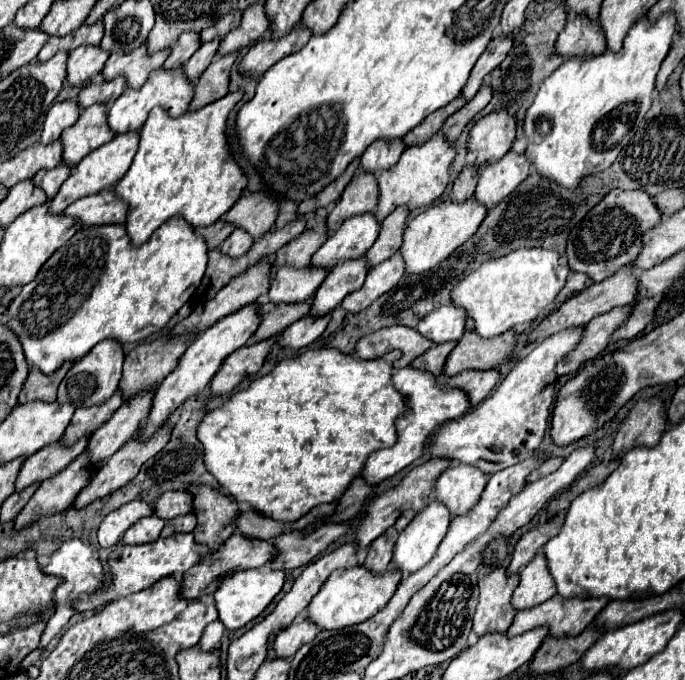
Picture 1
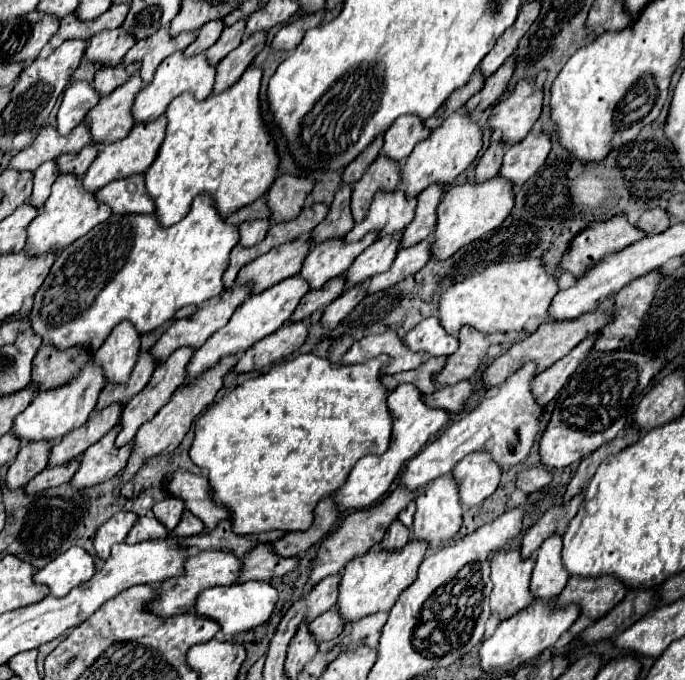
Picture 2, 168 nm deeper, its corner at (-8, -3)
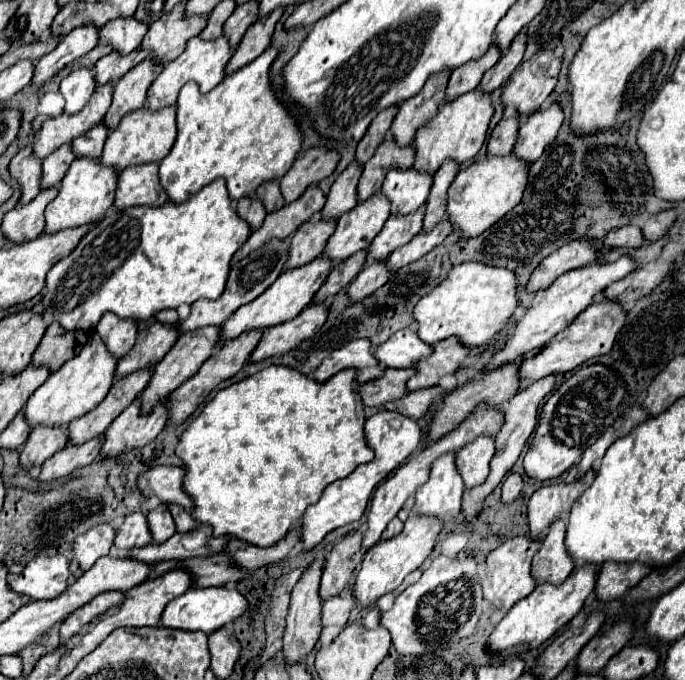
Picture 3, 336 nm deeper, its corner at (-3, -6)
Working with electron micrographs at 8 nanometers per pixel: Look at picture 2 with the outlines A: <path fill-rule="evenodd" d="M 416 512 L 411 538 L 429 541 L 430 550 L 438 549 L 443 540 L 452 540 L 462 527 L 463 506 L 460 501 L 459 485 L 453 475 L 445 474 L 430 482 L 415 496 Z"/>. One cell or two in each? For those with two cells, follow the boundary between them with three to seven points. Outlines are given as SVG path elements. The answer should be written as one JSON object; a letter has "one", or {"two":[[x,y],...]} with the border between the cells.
{"A":"one"}

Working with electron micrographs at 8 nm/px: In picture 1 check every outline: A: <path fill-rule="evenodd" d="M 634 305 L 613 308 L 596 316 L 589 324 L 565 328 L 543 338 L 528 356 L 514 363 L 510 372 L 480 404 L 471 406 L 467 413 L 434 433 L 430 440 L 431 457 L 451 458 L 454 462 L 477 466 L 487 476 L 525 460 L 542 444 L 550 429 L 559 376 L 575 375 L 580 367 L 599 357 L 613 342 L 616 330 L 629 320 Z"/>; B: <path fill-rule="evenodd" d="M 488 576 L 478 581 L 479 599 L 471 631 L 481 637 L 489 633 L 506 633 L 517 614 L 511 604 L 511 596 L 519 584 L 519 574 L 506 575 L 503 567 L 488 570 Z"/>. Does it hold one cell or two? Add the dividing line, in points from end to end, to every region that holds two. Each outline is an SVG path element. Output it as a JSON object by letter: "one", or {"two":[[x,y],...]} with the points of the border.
{"A":{"two":[[585,325],[579,344],[556,365],[556,372],[559,375]]},"B":"one"}

